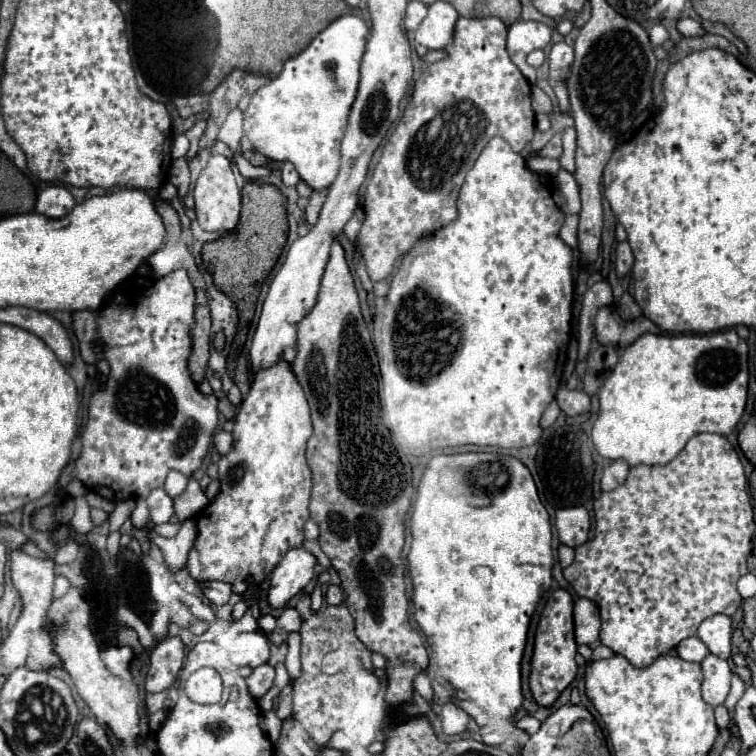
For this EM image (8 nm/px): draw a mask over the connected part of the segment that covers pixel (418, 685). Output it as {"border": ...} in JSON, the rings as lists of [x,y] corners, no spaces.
{"border":[[[421,673],[417,679],[415,679],[415,691],[427,699],[427,701],[433,701],[433,689],[431,689],[431,681],[425,673]]]}

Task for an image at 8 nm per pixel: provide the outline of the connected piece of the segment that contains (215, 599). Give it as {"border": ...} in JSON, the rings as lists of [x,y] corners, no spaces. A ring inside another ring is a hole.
{"border":[[[199,581],[199,587],[201,587],[203,595],[213,605],[227,603],[229,597],[231,597],[231,593],[233,593],[233,585],[231,583],[223,583],[223,581]]]}

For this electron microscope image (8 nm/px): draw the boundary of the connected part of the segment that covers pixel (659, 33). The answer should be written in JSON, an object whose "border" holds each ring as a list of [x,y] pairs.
{"border":[[[655,23],[655,25],[649,29],[649,39],[651,39],[653,45],[661,45],[663,41],[669,39],[669,33],[667,33],[667,29],[665,29],[661,23]]]}

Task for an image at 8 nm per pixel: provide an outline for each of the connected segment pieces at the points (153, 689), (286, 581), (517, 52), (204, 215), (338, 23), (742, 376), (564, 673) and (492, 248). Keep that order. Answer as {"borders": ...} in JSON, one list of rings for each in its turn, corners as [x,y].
{"borders":[[[[165,639],[163,643],[155,645],[151,651],[151,663],[149,663],[149,673],[145,681],[145,689],[149,693],[161,693],[169,689],[183,667],[183,643],[181,639]]],[[[303,547],[289,549],[269,579],[267,601],[273,609],[283,609],[315,575],[315,557]]],[[[515,21],[509,27],[507,51],[511,61],[525,73],[527,55],[535,49],[543,49],[551,41],[551,29],[545,23],[535,21]]],[[[213,155],[207,163],[207,167],[201,171],[195,191],[195,213],[197,213],[197,221],[205,231],[231,231],[237,225],[239,219],[239,209],[241,209],[241,193],[237,189],[233,171],[231,171],[231,163],[221,157],[221,155]]],[[[341,15],[327,29],[323,29],[307,49],[291,57],[283,71],[273,77],[265,87],[257,89],[245,111],[245,135],[253,143],[255,151],[263,153],[273,161],[291,161],[299,177],[311,189],[327,189],[339,171],[339,143],[343,139],[351,105],[357,97],[359,63],[369,37],[369,27],[355,15]]],[[[733,329],[707,335],[641,335],[623,351],[619,363],[599,391],[599,417],[591,431],[597,453],[605,459],[625,459],[631,467],[639,463],[667,465],[697,433],[709,431],[729,435],[741,419],[747,403],[747,357],[747,341],[741,339]]],[[[557,589],[549,595],[543,613],[539,617],[539,625],[535,631],[535,649],[531,657],[531,675],[529,687],[531,695],[539,707],[551,707],[563,689],[571,685],[577,675],[577,643],[573,633],[573,599],[565,589]]],[[[493,137],[475,165],[467,173],[463,187],[457,197],[457,219],[447,223],[445,227],[433,231],[431,235],[419,239],[401,261],[399,271],[391,279],[391,287],[387,293],[381,343],[375,343],[379,369],[383,377],[381,391],[381,409],[383,421],[387,427],[399,427],[395,431],[409,447],[415,449],[445,449],[459,445],[493,445],[493,447],[529,447],[537,443],[543,435],[539,425],[543,411],[553,401],[561,381],[563,363],[567,357],[567,341],[571,335],[571,309],[573,309],[573,251],[559,239],[559,229],[565,221],[565,213],[553,199],[551,187],[541,179],[541,175],[533,173],[525,157],[509,147],[509,143],[501,137]]]]}

